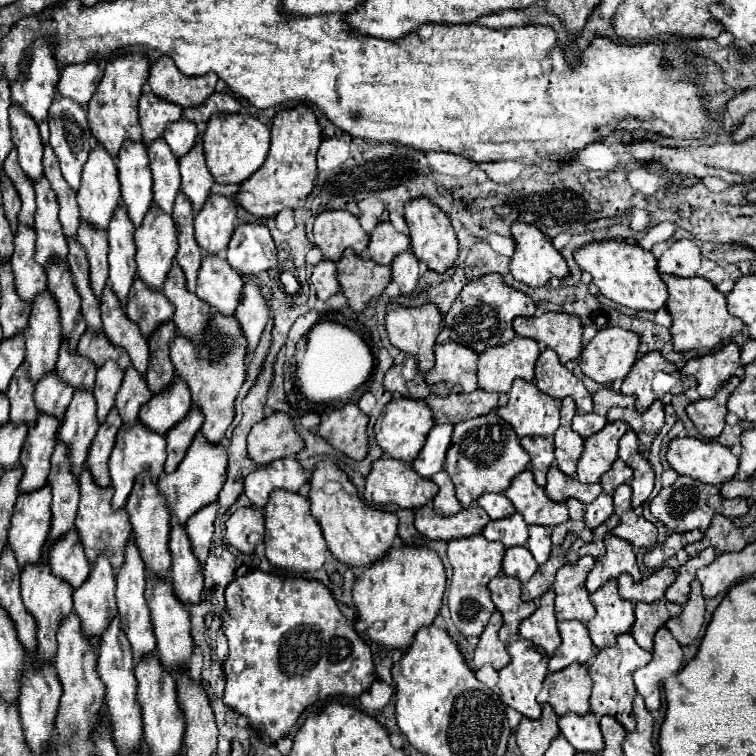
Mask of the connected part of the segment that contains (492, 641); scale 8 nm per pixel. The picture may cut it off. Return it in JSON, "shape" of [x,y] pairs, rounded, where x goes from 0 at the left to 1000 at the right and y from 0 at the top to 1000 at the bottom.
{"shape":[[[653,810],[643,833],[635,839],[635,849],[630,854],[630,865],[627,865],[630,884],[635,884],[640,878],[651,878],[656,886],[661,886],[675,876],[669,852],[661,849],[661,844],[659,844],[661,828],[664,828],[664,812]]]}

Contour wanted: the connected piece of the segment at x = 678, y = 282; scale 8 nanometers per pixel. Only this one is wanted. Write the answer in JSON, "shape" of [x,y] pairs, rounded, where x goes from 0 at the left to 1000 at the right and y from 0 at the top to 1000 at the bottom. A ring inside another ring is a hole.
{"shape":[[[873,362],[876,373],[884,378],[884,397],[881,407],[889,421],[889,455],[894,466],[907,463],[944,463],[947,458],[966,450],[968,442],[981,437],[981,423],[968,418],[960,410],[960,392],[950,386],[937,370],[931,368],[899,368],[886,362]]]}

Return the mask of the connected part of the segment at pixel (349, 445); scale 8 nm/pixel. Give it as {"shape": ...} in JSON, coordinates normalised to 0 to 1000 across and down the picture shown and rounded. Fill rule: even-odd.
{"shape":[[[455,534],[452,540],[434,540],[426,545],[421,574],[458,603],[479,608],[487,601],[484,566],[487,550],[471,534]]]}

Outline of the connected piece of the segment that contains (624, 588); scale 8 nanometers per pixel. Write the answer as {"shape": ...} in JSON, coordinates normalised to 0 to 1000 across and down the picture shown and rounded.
{"shape":[[[886,749],[868,754],[862,762],[839,770],[833,759],[823,759],[817,765],[817,783],[823,791],[833,796],[865,796],[873,794],[881,778],[894,767],[894,757]]]}

